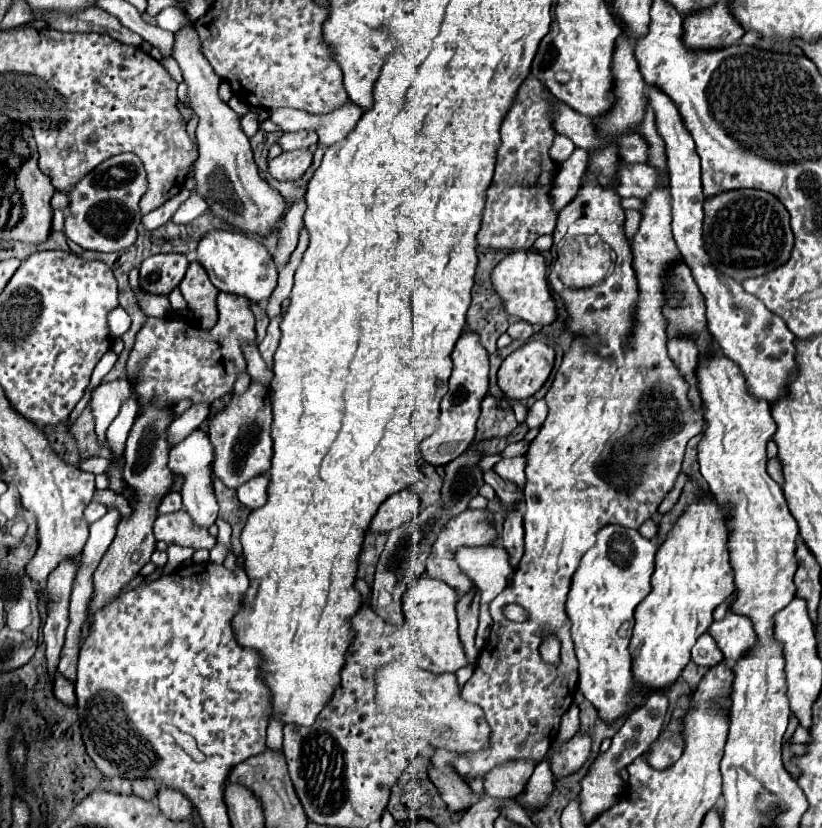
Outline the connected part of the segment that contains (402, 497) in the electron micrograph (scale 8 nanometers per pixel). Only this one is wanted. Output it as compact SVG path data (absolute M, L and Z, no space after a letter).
M404 488L392 494L378 510L370 524L370 532L390 532L406 522L410 522L420 510L420 500L412 488Z

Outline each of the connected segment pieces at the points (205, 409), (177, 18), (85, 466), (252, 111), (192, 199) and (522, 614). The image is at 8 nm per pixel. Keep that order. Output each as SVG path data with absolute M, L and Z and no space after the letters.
M198 402L194 406L190 406L182 416L178 416L170 426L168 426L168 440L174 446L176 442L180 442L182 438L186 438L192 430L196 430L210 414L210 406L208 402Z
M164 8L154 20L156 20L156 24L160 28L164 28L164 30L168 30L172 34L176 34L188 22L186 16L184 16L184 12L180 12L178 8Z
M90 456L90 458L82 458L76 464L82 472L92 472L92 474L102 474L108 468L108 458L102 456Z
M248 106L249 111L248 113L241 118L240 125L246 136L248 138L251 138L259 129L259 123L258 123L258 109L254 108L253 106Z
M192 192L188 196L188 200L184 200L180 204L180 208L176 210L176 214L172 216L172 222L176 222L176 224L188 224L194 218L202 216L206 210L208 210L208 204L204 202L204 196L200 196L198 192Z
M506 606L506 608L504 608L504 614L506 614L506 618L512 620L512 622L524 622L524 620L528 620L528 612L522 610L520 606Z

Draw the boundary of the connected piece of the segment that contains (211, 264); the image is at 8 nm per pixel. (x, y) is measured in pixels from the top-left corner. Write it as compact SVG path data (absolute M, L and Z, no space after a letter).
M214 230L212 234L206 234L200 240L200 246L196 250L196 260L204 266L204 270L210 276L210 282L220 292L242 296L252 304L268 300L276 288L278 268L274 266L268 248L260 240L252 240L236 232Z

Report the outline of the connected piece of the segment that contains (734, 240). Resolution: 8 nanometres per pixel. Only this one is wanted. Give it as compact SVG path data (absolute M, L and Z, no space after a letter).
M730 190L704 202L704 246L712 264L726 276L742 282L762 276L790 258L794 234L788 212L778 198L758 190Z

